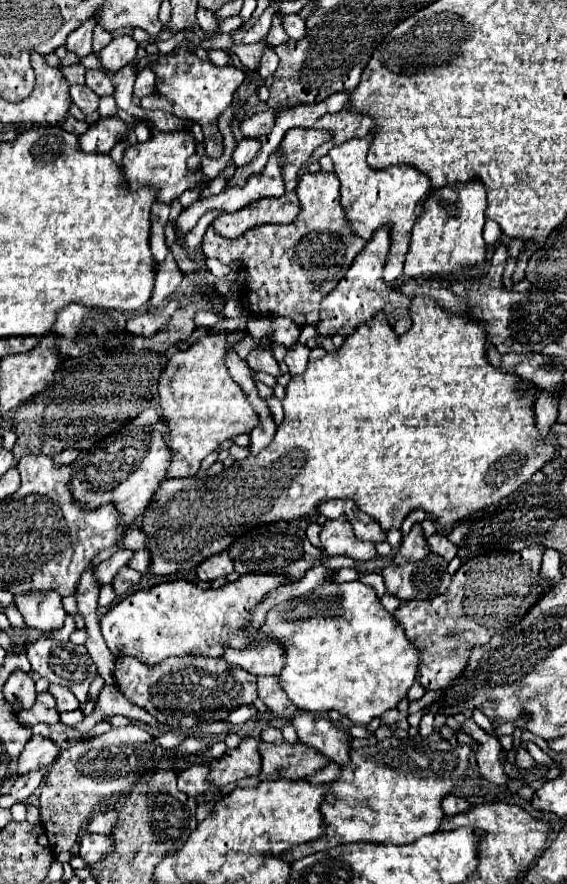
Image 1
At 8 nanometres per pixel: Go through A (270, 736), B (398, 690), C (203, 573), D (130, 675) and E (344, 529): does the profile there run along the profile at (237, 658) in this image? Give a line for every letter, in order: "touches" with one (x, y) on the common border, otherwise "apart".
A: apart
B: touches (283, 648)
C: apart
D: touches (238, 667)
E: apart

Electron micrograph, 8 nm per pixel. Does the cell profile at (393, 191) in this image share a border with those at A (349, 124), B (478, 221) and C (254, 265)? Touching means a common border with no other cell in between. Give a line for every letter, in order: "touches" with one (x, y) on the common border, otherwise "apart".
A: touches (348, 140)
B: touches (411, 233)
C: touches (343, 211)

